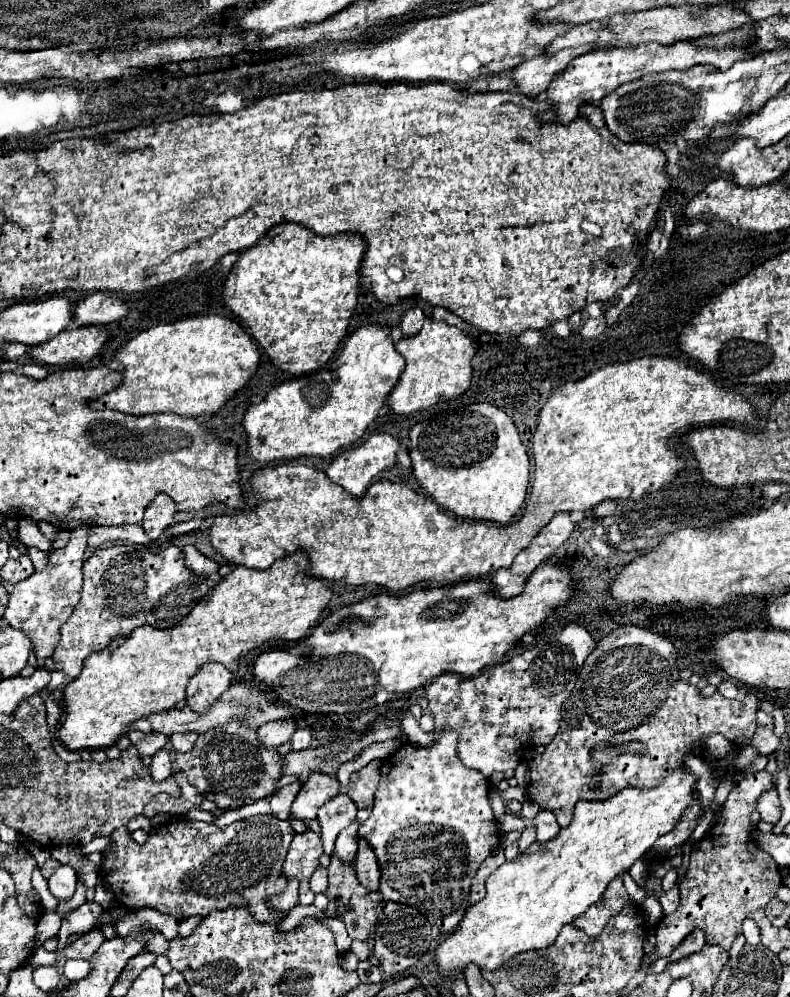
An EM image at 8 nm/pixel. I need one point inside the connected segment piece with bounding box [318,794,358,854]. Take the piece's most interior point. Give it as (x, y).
(336, 814)

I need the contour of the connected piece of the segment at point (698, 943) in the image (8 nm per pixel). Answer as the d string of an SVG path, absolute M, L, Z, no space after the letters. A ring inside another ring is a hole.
M694 930L678 948L674 948L674 952L670 954L670 962L676 962L676 960L680 960L680 958L684 958L684 956L690 956L690 954L694 954L694 952L700 952L704 944L706 944L706 942L704 942L704 932Z

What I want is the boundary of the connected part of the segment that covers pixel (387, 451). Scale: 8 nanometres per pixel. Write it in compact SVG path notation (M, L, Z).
M380 432L370 436L362 446L340 452L326 474L344 490L352 492L352 496L362 496L376 474L396 464L398 450L400 442L390 434Z

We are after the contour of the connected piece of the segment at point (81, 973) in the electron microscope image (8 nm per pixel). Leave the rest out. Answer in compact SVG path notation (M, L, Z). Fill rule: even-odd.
M66 960L64 964L64 976L68 980L82 980L88 970L92 970L92 964L88 960Z

